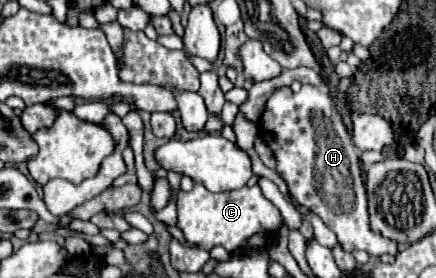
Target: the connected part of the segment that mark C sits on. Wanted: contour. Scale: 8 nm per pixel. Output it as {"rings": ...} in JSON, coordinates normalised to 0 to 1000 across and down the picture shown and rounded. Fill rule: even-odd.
{"rings":[[[459,655],[445,662],[436,691],[413,683],[408,691],[408,813],[417,820],[431,871],[450,871],[459,892],[482,899],[486,885],[505,878],[518,899],[541,899],[560,878],[560,863],[587,835],[628,835],[647,777],[638,748],[601,705],[596,669],[555,669],[546,683],[518,683],[518,691],[477,691],[472,669],[459,669]]]}

